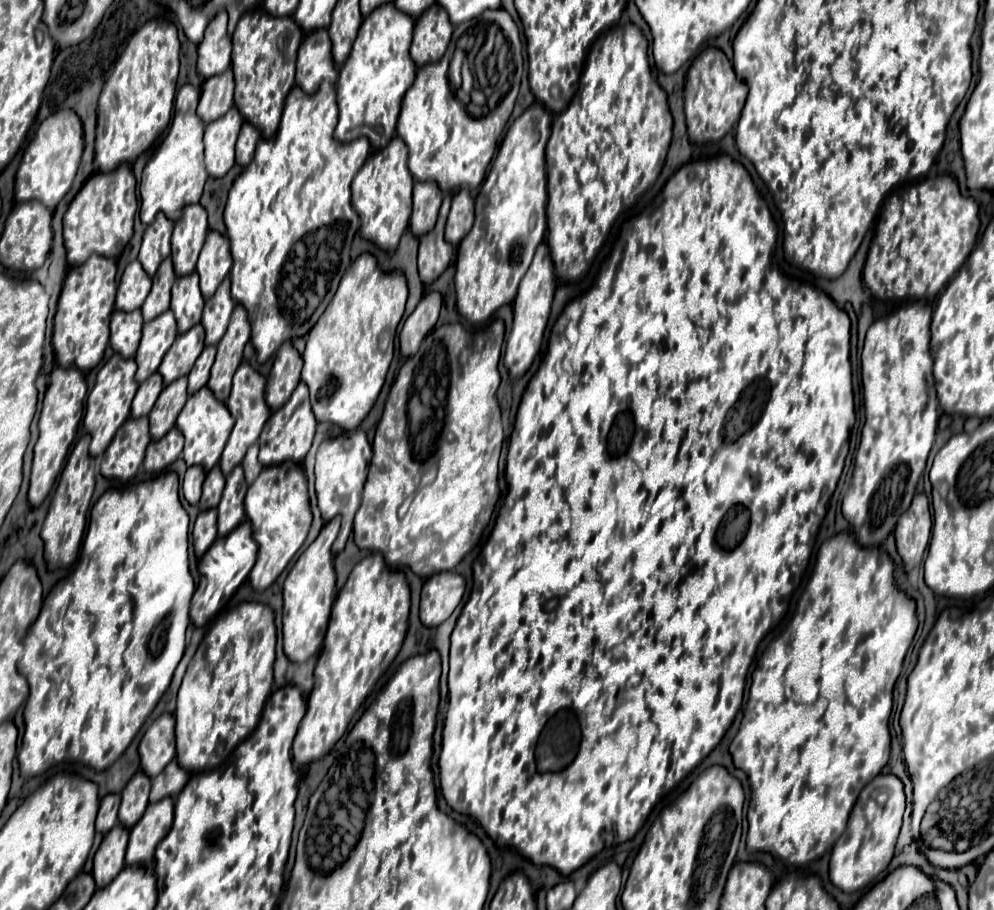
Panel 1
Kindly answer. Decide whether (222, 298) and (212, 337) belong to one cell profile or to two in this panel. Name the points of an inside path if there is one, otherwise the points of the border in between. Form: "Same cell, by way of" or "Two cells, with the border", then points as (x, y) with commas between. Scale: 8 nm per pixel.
Same cell, by way of (227, 309)

